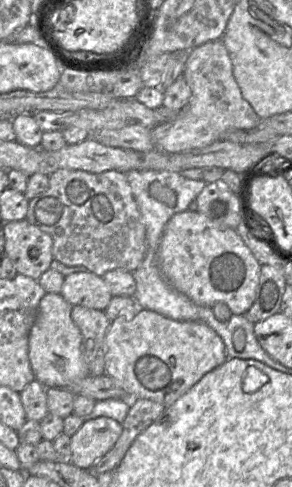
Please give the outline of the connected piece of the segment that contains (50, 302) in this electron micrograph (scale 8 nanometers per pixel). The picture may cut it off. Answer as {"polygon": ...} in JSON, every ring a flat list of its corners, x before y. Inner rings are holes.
{"polygon":[[46,293,29,333,28,356,35,380,46,388,68,388,88,375,82,353,82,334,71,317,72,306,61,294]]}

